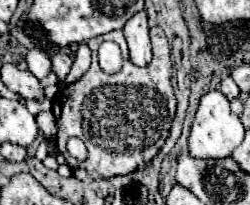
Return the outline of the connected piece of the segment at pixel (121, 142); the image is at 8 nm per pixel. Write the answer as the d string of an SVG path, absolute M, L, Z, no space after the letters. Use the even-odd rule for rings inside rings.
M160 26L150 28L152 52L154 58L148 66L134 66L128 58L128 46L122 30L114 30L96 38L90 38L86 44L92 50L90 70L76 80L74 84L64 86L54 98L54 116L58 126L58 150L64 154L70 168L84 168L90 178L102 180L110 176L130 174L144 168L162 148L168 138L174 112L176 96L172 90L172 62L170 62L170 44ZM104 40L114 40L122 48L124 66L118 74L106 74L98 66L96 50ZM78 136L88 148L88 160L78 162L66 150L68 138Z

